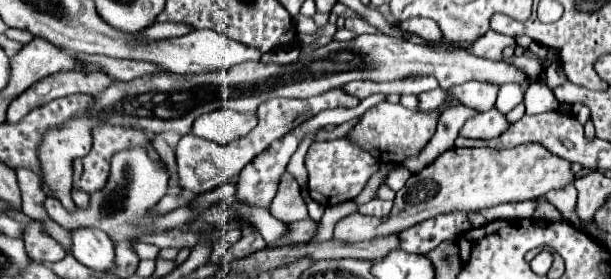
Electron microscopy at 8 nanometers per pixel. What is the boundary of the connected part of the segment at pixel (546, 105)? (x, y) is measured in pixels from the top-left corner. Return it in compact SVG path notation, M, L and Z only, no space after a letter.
M535 81L535 83L531 83L527 87L523 103L525 103L529 115L537 115L537 113L547 113L547 111L559 109L559 101L555 99L553 91L547 85L539 83L539 81Z

